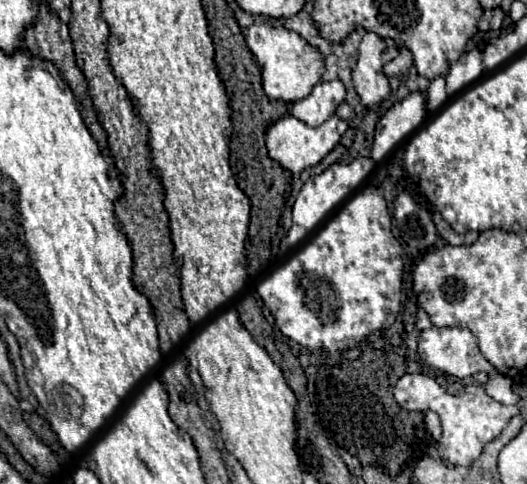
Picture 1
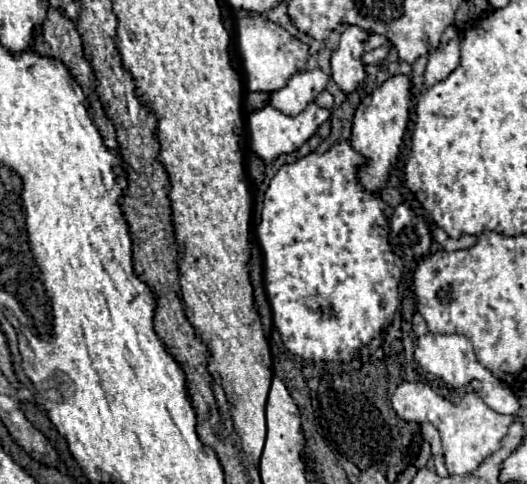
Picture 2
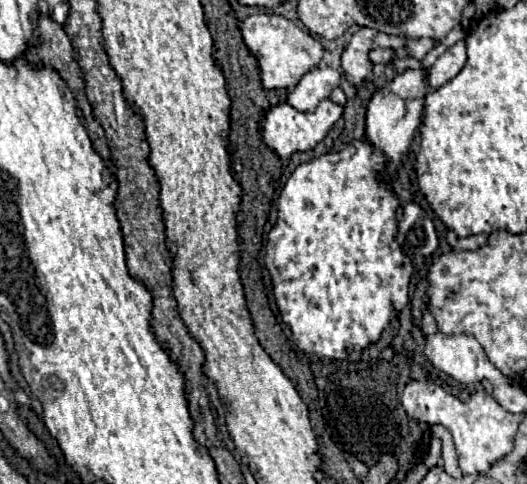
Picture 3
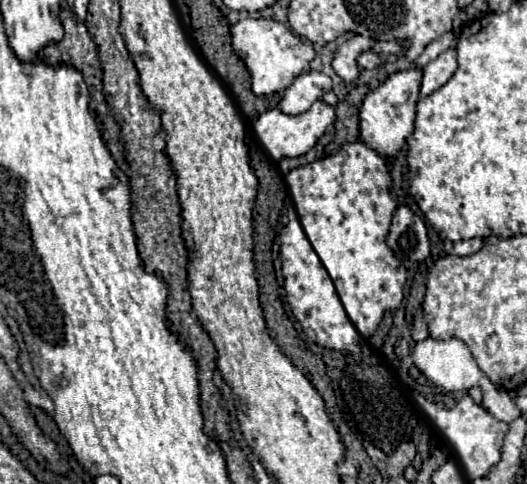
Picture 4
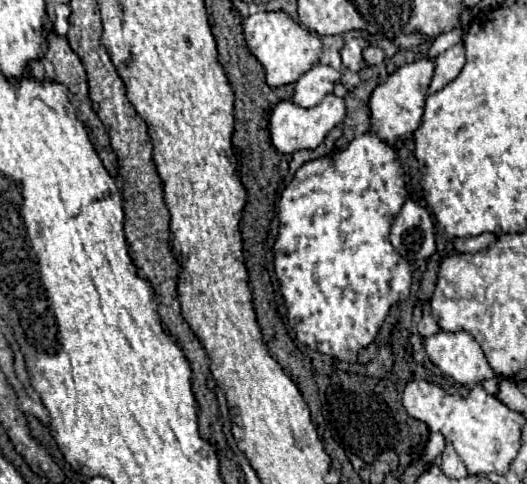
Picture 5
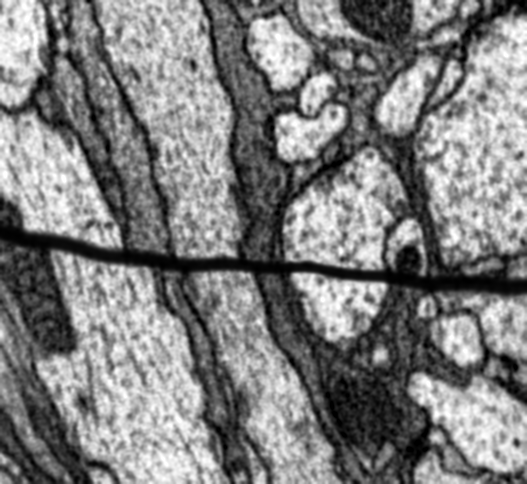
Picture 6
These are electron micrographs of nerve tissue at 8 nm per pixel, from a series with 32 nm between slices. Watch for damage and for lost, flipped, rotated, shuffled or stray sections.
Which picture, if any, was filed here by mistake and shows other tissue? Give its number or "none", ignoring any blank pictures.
none

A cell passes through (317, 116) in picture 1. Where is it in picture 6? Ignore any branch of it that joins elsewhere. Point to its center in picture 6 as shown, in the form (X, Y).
(321, 87)

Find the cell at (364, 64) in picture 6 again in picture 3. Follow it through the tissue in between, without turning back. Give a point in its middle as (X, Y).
(385, 55)

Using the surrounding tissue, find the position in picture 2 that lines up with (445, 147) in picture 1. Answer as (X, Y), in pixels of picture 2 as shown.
(446, 160)

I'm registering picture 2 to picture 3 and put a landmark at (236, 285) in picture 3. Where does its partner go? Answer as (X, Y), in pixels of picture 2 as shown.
(248, 284)

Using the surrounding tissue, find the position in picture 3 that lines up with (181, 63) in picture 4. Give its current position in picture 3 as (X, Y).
(166, 72)

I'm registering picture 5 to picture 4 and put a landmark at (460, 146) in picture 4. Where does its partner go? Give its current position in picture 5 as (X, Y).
(469, 141)

